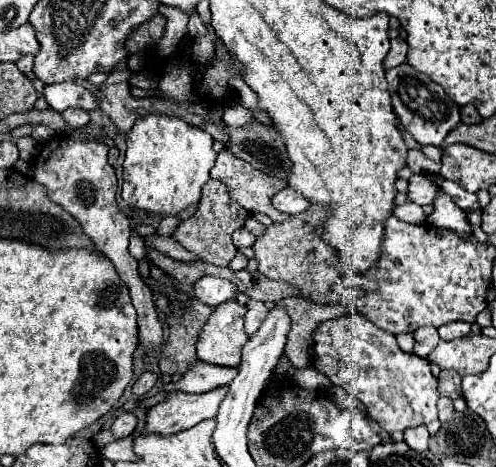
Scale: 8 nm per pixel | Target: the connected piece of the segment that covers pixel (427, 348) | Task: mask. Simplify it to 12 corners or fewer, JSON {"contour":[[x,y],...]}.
{"contour":[[421,327],[413,353],[427,357],[439,343],[435,327]]}

